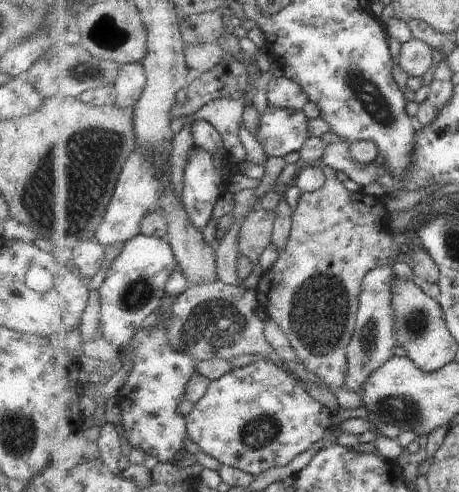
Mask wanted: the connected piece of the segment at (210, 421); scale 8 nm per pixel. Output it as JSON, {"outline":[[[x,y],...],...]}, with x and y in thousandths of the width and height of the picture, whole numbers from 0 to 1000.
{"outline":[[[562,722],[547,740],[529,748],[508,748],[501,758],[460,774],[449,803],[425,819],[403,846],[412,892],[427,900],[440,919],[475,935],[479,943],[558,967],[575,961],[580,953],[632,941],[636,933],[671,917],[688,896],[702,896],[723,878],[732,888],[743,880],[778,886],[797,876],[819,878],[819,868],[810,860],[786,850],[763,850],[734,864],[728,837],[671,803],[662,789],[649,783],[649,772],[641,764],[571,726],[575,724]]]}

